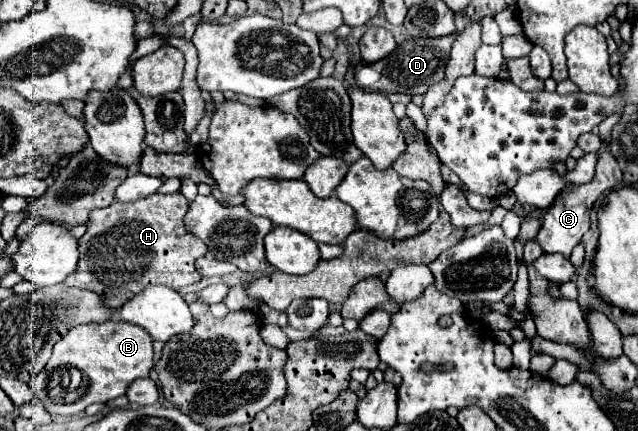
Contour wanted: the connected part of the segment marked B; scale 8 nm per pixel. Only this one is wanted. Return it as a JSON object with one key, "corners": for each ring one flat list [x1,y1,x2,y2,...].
{"corners":[[125,321,89,323,71,329,59,343,55,343,49,363,29,385,51,415,77,415,91,403,107,403,125,395,127,385,139,377,149,377,151,367,151,335,143,327]]}

